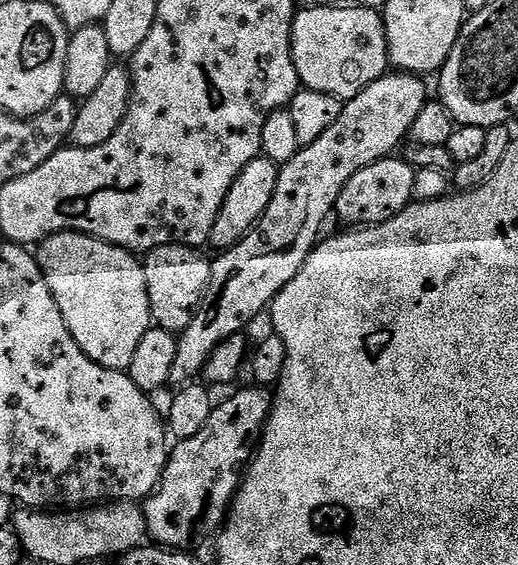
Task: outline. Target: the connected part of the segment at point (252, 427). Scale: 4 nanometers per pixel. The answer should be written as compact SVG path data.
M258 385L250 386L229 396L220 407L212 406L205 429L193 437L178 440L170 448L163 480L141 507L148 536L158 546L195 549L224 526L231 500L239 489L241 472L250 464L271 416L272 392Z

